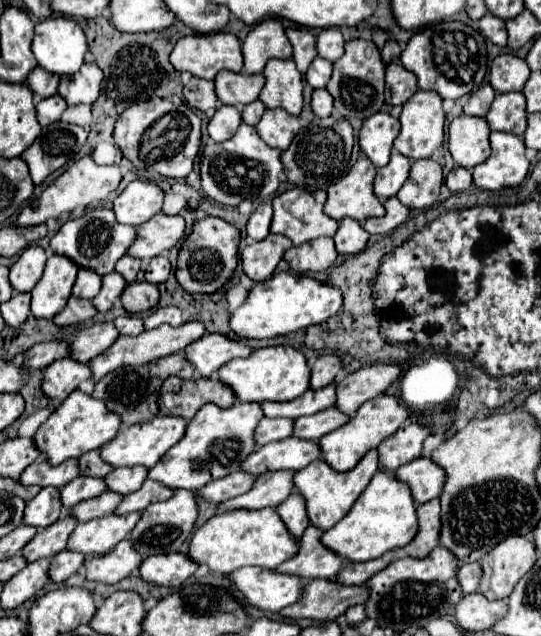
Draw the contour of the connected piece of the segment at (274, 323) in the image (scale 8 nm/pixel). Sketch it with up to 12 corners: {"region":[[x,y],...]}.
{"region":[[280,271],[232,313],[240,337],[278,337],[338,313],[342,291]]}

